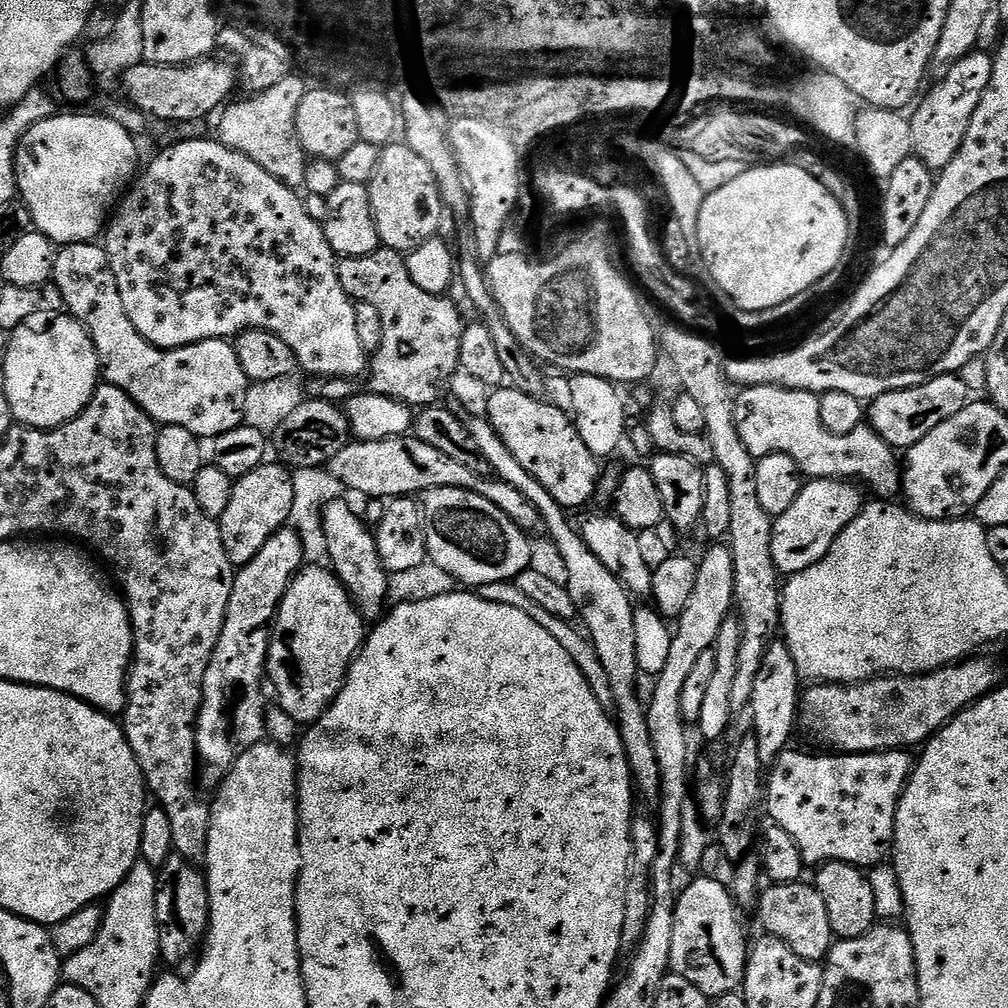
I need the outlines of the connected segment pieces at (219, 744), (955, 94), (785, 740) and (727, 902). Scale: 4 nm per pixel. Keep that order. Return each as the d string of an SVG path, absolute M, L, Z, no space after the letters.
M285 526L270 537L266 546L262 546L248 564L239 565L232 577L222 634L218 634L218 646L214 646L214 654L210 654L206 674L202 678L202 702L196 715L194 742L198 784L205 793L212 794L219 789L242 751L240 739L244 731L259 720L261 723L266 703L260 687L266 684L268 647L272 641L271 631L265 629L275 621L276 610L292 585L293 576L305 564L303 538L292 526Z
M974 50L970 54L963 56L961 60L956 60L954 63L947 65L945 72L948 73L928 93L925 91L919 97L918 103L915 105L915 108L917 107L916 113L911 113L912 150L914 155L927 168L943 170L952 161L954 154L958 154L958 150L966 138L966 130L970 126L970 118L974 118L974 110L978 110L978 106L982 102L982 94L986 94L986 86L990 86L993 57L989 53L987 56L986 53L980 51Z
M774 640L763 658L762 669L758 672L754 682L754 691L748 705L754 711L753 735L758 738L758 755L762 757L765 766L776 763L778 757L789 747L792 734L798 724L799 698L802 674L797 670L793 655L788 645L782 640Z
M703 874L697 875L688 885L679 889L674 910L674 939L670 942L670 968L690 986L698 986L702 994L715 998L737 991L744 983L744 968L748 964L750 939L744 933L744 920L740 917L741 905L732 895L731 887L723 879L715 880Z

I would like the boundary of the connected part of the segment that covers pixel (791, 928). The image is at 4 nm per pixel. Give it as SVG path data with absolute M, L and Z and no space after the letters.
M811 883L772 884L759 893L760 924L769 936L777 936L794 954L807 960L823 961L832 950L834 937L830 917L826 914L826 902Z

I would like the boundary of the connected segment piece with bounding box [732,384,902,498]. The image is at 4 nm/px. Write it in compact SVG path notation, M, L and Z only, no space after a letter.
M763 384L740 388L735 393L734 418L738 438L754 458L770 454L786 454L794 458L805 477L814 480L865 480L880 498L896 498L902 492L902 464L896 461L897 449L888 445L871 426L850 430L850 434L830 434L822 426L820 398L817 393Z

